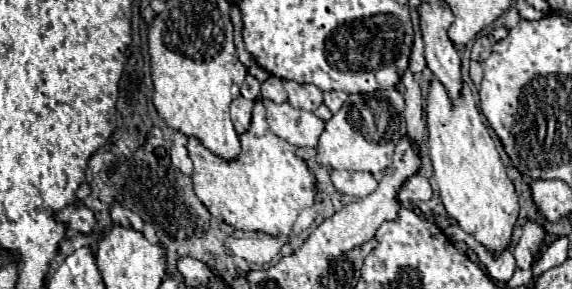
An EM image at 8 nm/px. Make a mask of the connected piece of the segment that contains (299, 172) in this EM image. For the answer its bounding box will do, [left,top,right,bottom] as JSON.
[187,99,315,237]

